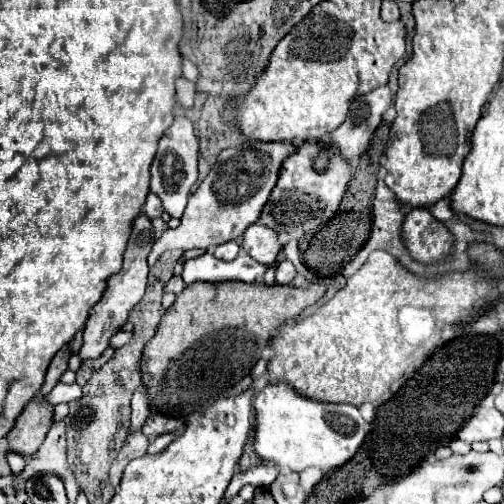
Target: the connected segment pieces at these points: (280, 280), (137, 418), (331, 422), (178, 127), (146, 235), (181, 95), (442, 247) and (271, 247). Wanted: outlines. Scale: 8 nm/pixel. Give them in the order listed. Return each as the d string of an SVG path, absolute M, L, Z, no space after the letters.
M283 260L283 262L279 262L279 266L277 266L277 270L275 270L275 282L277 282L277 284L289 284L295 274L297 274L297 272L295 272L293 264L291 264L289 260Z
M139 386L133 394L133 400L131 400L131 424L129 424L129 432L135 432L139 430L145 420L149 418L149 406L147 406L147 396L145 396L145 386Z
M285 382L269 384L255 392L253 408L257 412L255 452L267 462L275 462L279 468L300 474L305 470L302 479L310 473L310 477L299 483L307 496L324 476L351 460L365 438L365 420L355 406L309 400Z
M175 114L173 124L165 130L165 134L159 140L157 154L151 164L151 190L161 196L163 208L171 216L181 218L187 198L191 194L191 186L197 180L197 156L199 156L199 142L197 142L197 136L193 130L193 122L187 116Z
M141 212L133 224L131 224L131 236L129 236L129 242L127 242L127 250L125 250L125 256L123 256L123 268L113 274L109 278L109 284L107 284L107 290L103 294L103 298L93 306L91 310L91 316L85 324L85 330L83 330L83 346L77 354L71 356L69 360L69 366L71 370L79 370L81 366L81 360L91 360L91 358L99 358L101 352L109 346L109 338L119 330L119 326L127 320L127 314L129 310L141 300L143 292L145 292L145 286L147 286L147 274L149 274L149 266L147 266L147 254L151 252L151 246L155 242L155 228L153 228L153 222Z
M177 78L175 84L175 92L177 92L177 100L183 108L191 108L193 106L193 98L195 98L195 84L191 84L187 78Z
M413 208L405 216L401 240L413 260L419 264L441 262L445 256L449 256L455 244L453 234L427 208Z
M259 222L251 224L245 230L241 246L249 256L253 256L261 264L273 264L277 254L281 252L281 246L277 242L277 232L273 232L271 228L265 228Z

